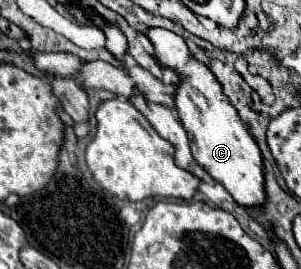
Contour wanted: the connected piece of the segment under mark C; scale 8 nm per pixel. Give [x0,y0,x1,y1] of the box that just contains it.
[145,28,265,206]

